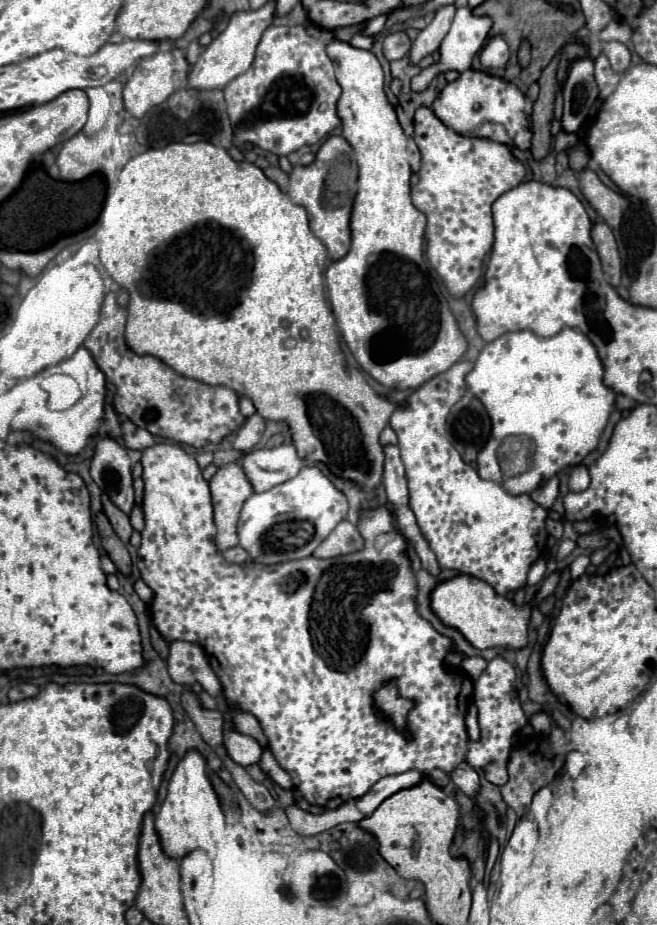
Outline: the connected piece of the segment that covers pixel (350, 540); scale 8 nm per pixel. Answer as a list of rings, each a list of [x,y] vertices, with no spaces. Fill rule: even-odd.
[[[342,520],[330,534],[328,538],[314,550],[316,558],[334,558],[342,554],[352,554],[362,550],[364,540],[354,524],[348,520]]]

